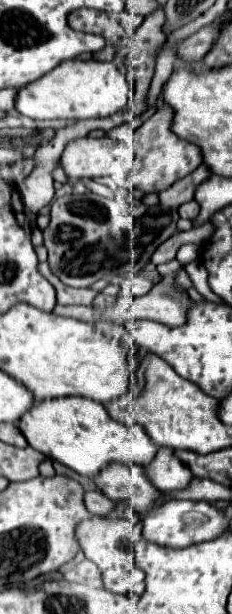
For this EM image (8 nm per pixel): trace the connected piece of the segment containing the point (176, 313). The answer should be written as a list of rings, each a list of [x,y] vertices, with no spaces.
[[[170,261],[164,265],[158,265],[158,273],[162,275],[162,281],[158,285],[152,287],[152,291],[144,297],[118,297],[118,301],[110,307],[106,307],[104,311],[94,309],[94,307],[84,307],[84,305],[56,305],[54,313],[62,315],[62,317],[72,317],[72,319],[80,319],[80,321],[94,321],[94,319],[108,319],[114,323],[126,323],[130,319],[152,319],[170,327],[178,327],[184,325],[188,319],[188,307],[190,307],[190,297],[184,289],[180,289],[180,285],[176,283],[176,273],[180,271],[180,263],[178,261]]]

